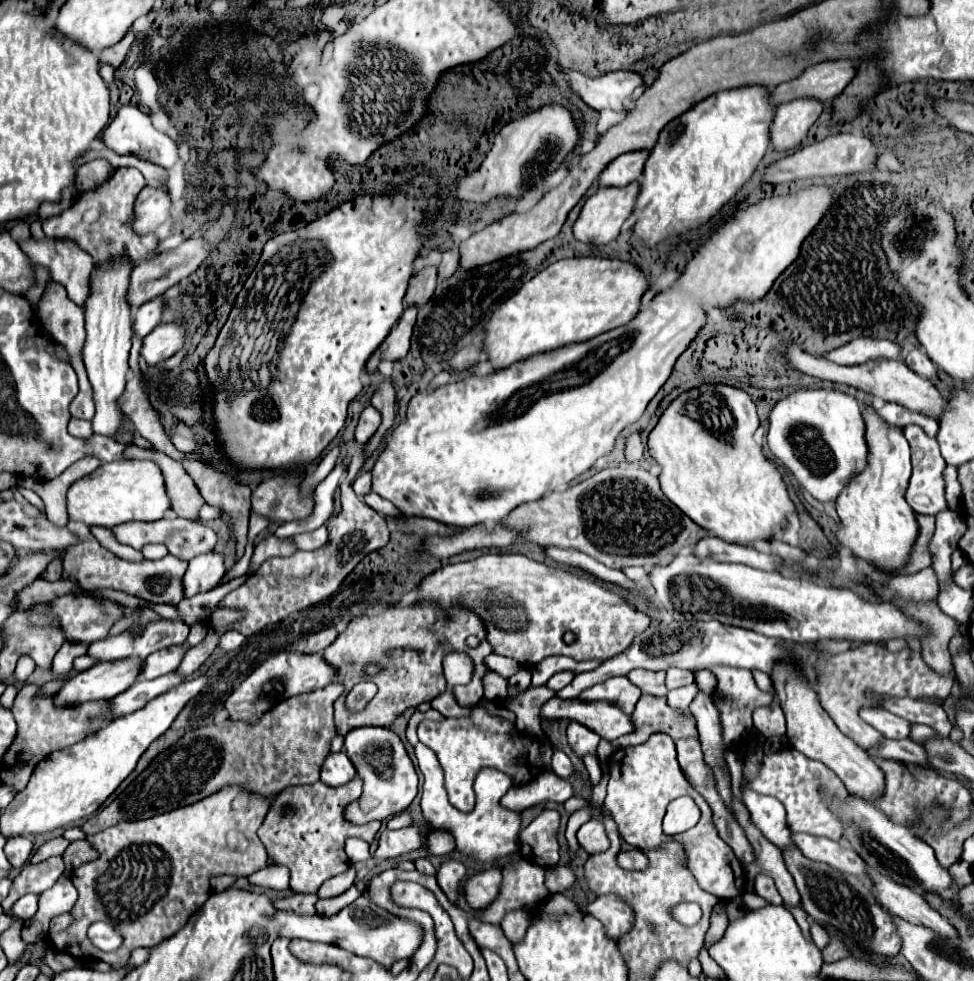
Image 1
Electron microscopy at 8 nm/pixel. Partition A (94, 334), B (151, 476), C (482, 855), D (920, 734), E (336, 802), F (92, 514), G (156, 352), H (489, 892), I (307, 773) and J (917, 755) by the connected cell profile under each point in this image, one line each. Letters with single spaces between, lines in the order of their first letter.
A
B F
C
D
E
G
H
I
J

